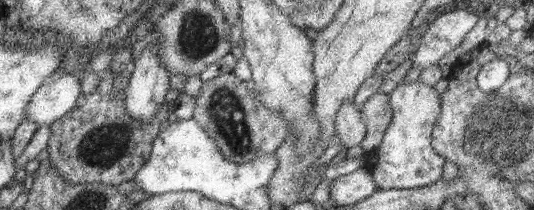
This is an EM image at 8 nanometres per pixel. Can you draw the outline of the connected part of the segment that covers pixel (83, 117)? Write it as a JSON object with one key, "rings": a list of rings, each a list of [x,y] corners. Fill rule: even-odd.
{"rings":[[[130,69],[114,76],[112,90],[101,95],[98,90],[89,94],[80,94],[76,105],[58,121],[50,125],[50,139],[47,144],[50,162],[68,183],[104,183],[118,186],[123,181],[132,181],[134,174],[148,161],[152,153],[152,143],[160,133],[160,125],[168,119],[170,108],[175,102],[157,111],[150,123],[139,123],[125,108],[124,91],[129,83]]]}

